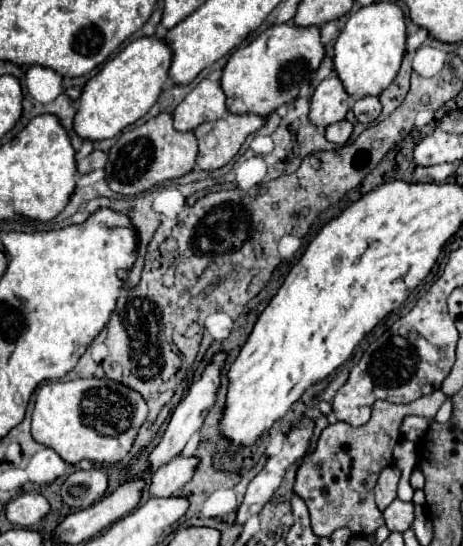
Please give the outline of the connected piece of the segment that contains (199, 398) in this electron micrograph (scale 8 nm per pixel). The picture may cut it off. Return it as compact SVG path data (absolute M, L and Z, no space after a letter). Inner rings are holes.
M217 351L217 353L213 355L213 359L207 363L207 367L205 367L205 371L201 373L201 377L191 383L187 395L185 395L185 397L181 399L181 403L175 407L175 411L173 411L173 415L171 415L171 421L169 421L169 425L167 425L167 429L165 429L159 445L157 445L157 447L151 451L151 455L149 455L149 463L151 463L151 469L153 469L153 471L159 469L161 465L169 463L173 457L177 457L177 455L183 451L183 447L187 445L187 441L191 439L191 435L201 429L201 425L203 425L203 421L205 421L205 415L209 413L209 409L211 409L211 407L215 405L215 401L217 401L217 393L219 393L219 387L221 387L221 371L223 371L223 367L225 367L225 361L227 361L227 353L225 353L225 351Z

